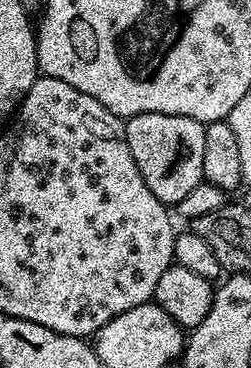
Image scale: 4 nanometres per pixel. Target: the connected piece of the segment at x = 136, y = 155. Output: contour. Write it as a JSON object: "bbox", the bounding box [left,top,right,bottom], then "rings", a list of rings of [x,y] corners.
{"bbox":[125,112,205,204],"rings":[[[148,112],[125,119],[128,152],[132,152],[132,160],[136,160],[136,168],[140,168],[140,176],[144,176],[144,184],[152,188],[152,196],[156,196],[167,204],[176,204],[196,188],[196,184],[204,181],[204,132],[205,125],[188,116]]]}

